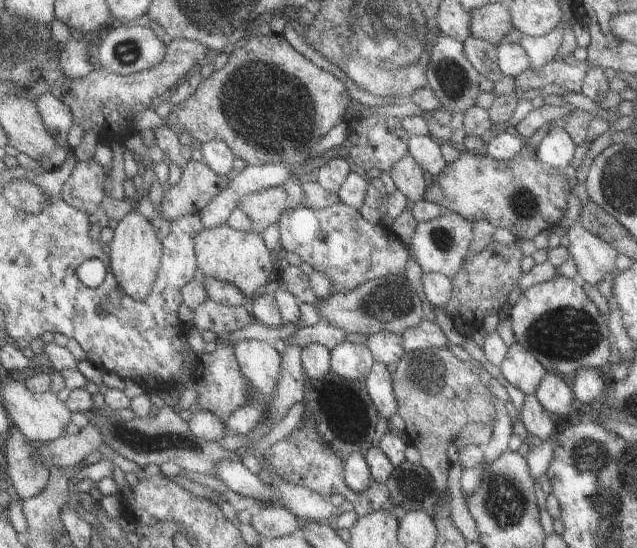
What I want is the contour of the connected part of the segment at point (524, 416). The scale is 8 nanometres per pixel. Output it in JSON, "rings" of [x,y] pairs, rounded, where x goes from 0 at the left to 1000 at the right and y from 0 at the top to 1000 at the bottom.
{"rings":[[[826,721],[823,741],[816,748],[816,766],[834,801],[857,803],[879,776],[874,766],[848,739],[838,721]]]}

